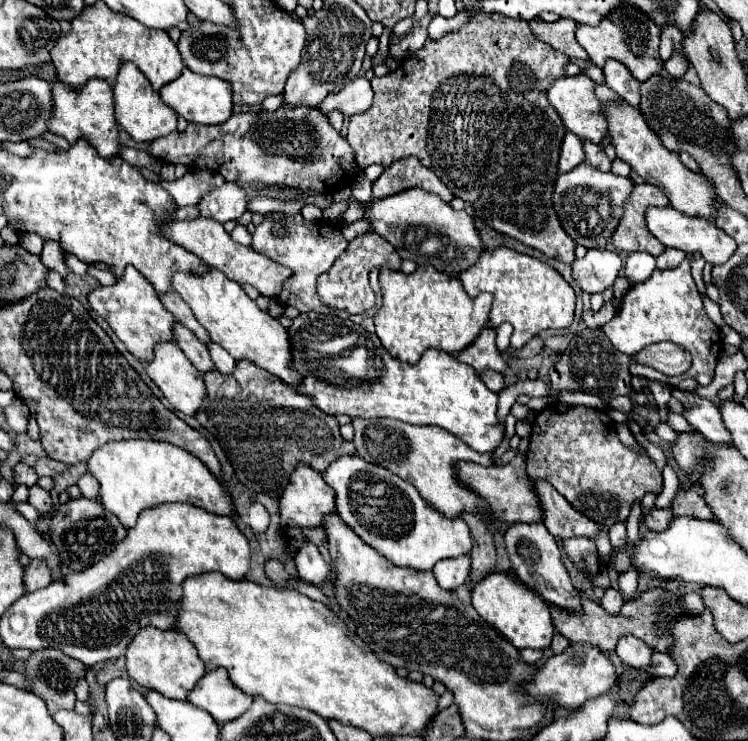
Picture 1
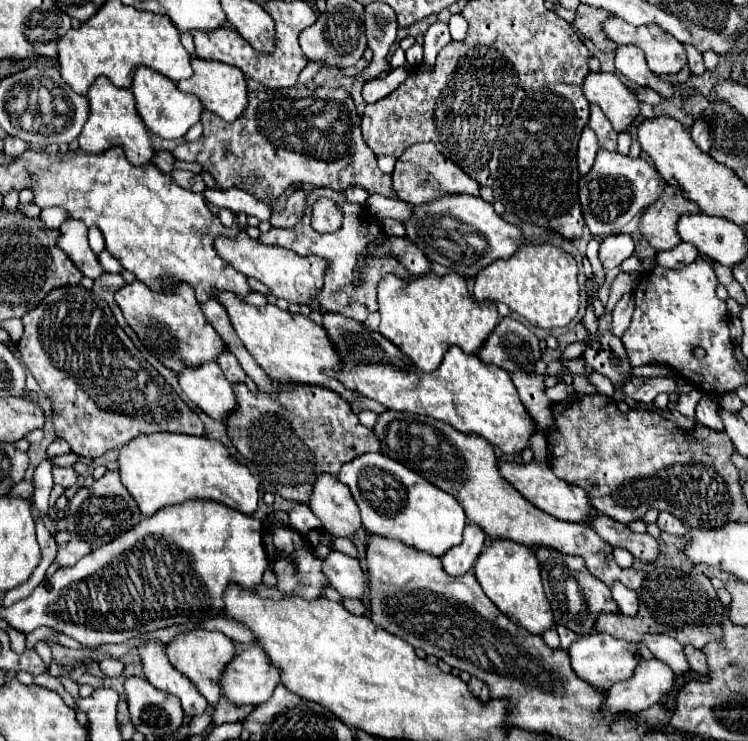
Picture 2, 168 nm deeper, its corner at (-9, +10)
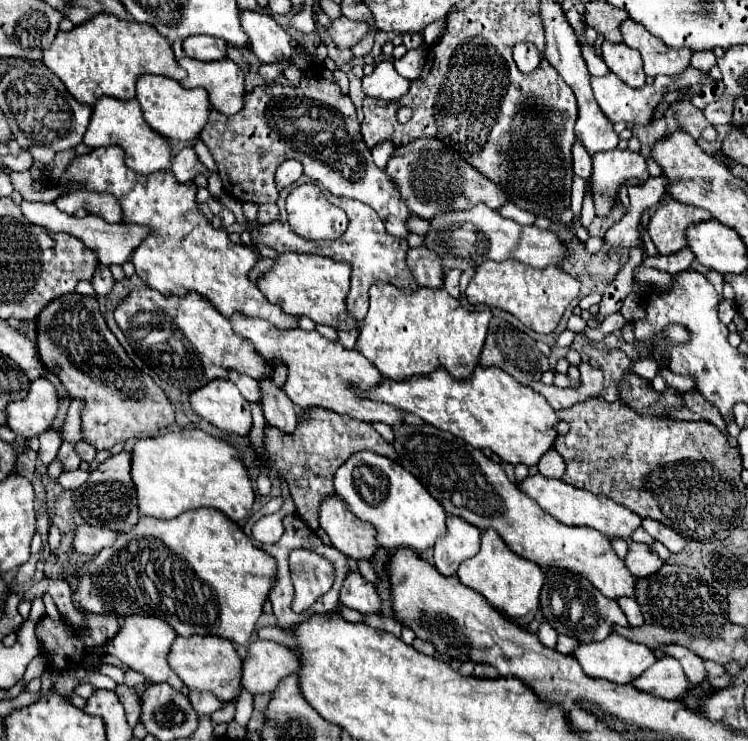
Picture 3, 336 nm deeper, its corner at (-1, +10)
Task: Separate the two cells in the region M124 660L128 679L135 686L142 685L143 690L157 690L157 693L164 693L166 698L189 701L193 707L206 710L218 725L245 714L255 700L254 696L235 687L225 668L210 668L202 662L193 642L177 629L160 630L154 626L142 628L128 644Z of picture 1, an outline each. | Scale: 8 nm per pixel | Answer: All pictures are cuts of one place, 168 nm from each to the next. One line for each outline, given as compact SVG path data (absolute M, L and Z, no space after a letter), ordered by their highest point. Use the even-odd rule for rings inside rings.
M154 626L142 628L133 637L126 648L124 660L128 679L135 686L142 685L143 690L157 690L157 693L164 693L166 698L178 701L188 701L189 693L210 668L199 659L197 648L183 633L179 633L177 629L160 630Z
M209 668L188 695L193 707L206 710L218 725L242 716L251 708L254 696L240 691L225 668Z

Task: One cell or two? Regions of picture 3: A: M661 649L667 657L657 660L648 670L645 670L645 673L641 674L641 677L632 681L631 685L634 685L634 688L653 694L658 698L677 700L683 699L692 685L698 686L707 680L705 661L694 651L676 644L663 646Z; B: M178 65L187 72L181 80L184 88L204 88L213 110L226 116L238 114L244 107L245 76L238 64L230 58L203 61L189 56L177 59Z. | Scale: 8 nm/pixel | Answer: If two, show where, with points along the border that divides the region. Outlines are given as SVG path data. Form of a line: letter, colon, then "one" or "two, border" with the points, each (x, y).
A: two, border (667, 656), (670, 655), (680, 664), (685, 676), (693, 684)
B: one

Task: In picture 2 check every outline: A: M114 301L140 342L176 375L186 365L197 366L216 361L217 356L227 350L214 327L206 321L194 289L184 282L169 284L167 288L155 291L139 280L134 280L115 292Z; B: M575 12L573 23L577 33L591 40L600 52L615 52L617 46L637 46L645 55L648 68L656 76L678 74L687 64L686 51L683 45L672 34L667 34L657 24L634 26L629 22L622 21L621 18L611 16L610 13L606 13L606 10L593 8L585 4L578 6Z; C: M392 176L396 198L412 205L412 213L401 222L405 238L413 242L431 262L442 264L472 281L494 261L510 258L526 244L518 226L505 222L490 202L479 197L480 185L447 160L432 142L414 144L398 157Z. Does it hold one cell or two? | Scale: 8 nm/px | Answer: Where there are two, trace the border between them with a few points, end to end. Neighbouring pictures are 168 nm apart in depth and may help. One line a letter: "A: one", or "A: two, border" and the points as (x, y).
A: one
B: two, border (610, 15), (601, 24), (601, 29), (617, 45)
C: two, border (478, 197), (469, 193), (443, 193), (428, 201), (417, 202), (412, 205)

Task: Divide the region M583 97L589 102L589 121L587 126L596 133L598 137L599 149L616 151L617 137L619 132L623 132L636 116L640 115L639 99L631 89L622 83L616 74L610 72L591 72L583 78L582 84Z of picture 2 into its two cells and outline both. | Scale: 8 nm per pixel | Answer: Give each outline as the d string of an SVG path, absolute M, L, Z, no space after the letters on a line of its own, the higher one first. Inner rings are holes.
M588 71L582 92L589 105L599 106L616 133L622 133L640 115L638 97L615 73Z
M589 105L590 115L587 126L596 133L598 137L599 149L616 151L618 133L614 131L610 122L607 121L605 114L599 109L599 106Z

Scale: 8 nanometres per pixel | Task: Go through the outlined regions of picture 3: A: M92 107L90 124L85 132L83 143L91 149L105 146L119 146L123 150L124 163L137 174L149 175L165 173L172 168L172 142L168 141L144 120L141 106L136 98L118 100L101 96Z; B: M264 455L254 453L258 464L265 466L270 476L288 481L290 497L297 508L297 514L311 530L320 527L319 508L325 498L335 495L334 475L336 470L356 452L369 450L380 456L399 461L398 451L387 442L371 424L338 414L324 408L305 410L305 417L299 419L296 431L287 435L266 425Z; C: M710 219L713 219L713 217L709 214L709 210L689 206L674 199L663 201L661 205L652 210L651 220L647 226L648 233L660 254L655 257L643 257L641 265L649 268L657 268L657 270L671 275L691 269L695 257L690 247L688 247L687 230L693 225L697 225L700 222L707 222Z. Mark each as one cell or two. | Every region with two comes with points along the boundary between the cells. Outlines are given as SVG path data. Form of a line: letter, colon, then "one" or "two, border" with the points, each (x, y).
A: one
B: one
C: two, border (687, 247), (682, 247), (668, 255), (659, 255)

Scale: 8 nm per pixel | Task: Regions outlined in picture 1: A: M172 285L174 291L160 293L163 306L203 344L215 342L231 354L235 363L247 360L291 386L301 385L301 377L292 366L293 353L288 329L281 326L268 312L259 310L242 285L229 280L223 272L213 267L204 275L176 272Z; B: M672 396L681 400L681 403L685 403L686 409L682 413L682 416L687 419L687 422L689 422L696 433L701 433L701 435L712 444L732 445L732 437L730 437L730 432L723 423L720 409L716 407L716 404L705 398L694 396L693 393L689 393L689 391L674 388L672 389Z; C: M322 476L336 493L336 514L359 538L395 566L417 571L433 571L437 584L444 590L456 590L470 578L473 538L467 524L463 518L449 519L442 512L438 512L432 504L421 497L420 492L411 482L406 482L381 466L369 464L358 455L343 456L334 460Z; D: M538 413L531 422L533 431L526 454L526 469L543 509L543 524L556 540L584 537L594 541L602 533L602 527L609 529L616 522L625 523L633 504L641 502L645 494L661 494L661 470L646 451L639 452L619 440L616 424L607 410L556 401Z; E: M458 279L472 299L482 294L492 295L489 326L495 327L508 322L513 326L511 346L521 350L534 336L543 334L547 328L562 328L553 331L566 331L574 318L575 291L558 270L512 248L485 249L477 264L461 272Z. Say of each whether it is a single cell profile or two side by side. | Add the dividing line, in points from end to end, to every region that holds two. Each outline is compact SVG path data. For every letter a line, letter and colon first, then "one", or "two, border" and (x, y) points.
A: two, border (174, 291), (189, 306), (192, 314), (209, 334), (211, 340)
B: one
C: two, border (469, 555), (461, 554), (456, 557), (441, 559), (432, 570)
D: two, border (533, 480), (544, 479), (578, 511), (602, 526)
E: one

